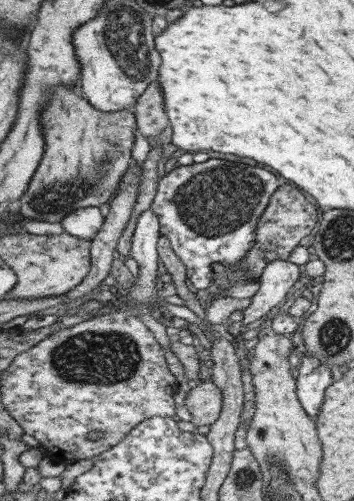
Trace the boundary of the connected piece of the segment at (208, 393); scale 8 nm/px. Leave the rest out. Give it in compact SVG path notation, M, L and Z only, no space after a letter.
M208 378L186 393L184 407L192 417L189 423L195 427L211 425L220 412L222 395L217 385Z

